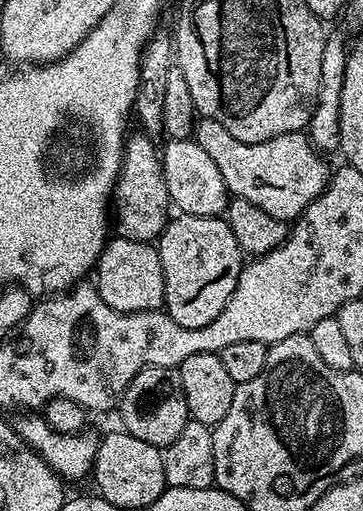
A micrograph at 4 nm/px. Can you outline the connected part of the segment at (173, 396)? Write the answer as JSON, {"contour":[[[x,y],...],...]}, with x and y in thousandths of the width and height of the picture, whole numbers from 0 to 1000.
{"contour":[[[424,714],[383,726],[347,757],[344,771],[333,775],[331,808],[331,838],[372,851],[372,859],[394,859],[394,867],[416,867],[435,875],[482,867],[482,859],[493,859],[493,843],[504,843],[510,830],[526,822],[515,781],[504,773],[496,728],[485,720],[463,722]]]}

